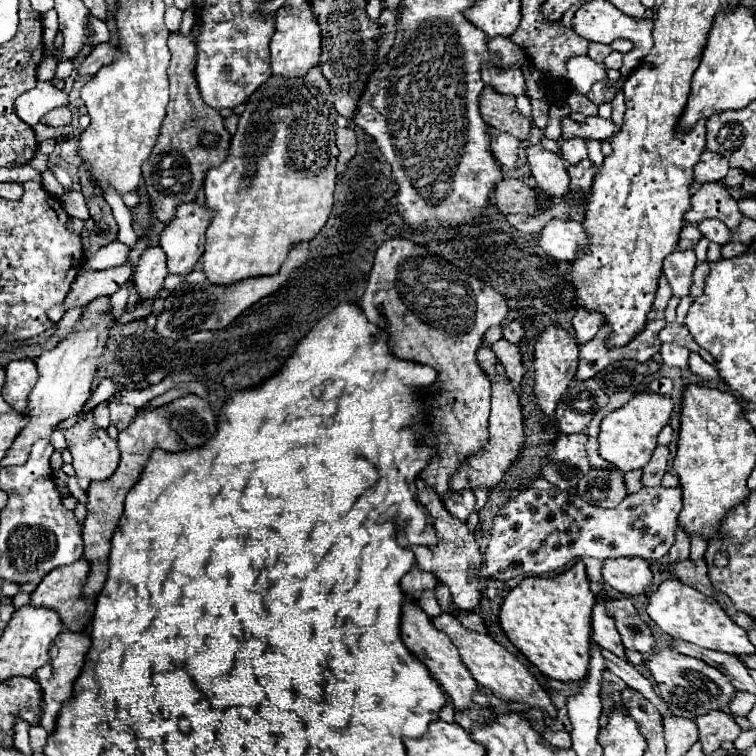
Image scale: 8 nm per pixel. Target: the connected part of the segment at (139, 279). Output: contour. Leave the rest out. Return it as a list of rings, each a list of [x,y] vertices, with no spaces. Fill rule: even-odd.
[[[162,247],[146,249],[134,271],[134,285],[136,285],[140,299],[142,301],[154,299],[160,293],[166,275],[168,275],[166,255],[164,255]]]

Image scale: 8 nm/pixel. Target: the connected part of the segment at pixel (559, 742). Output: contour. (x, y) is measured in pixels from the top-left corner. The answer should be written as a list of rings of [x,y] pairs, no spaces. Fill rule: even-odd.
[[[544,729],[544,739],[550,743],[550,745],[554,745],[554,747],[562,747],[562,749],[570,749],[572,747],[572,743],[570,743],[570,733],[566,733],[566,731],[552,731],[552,729]]]

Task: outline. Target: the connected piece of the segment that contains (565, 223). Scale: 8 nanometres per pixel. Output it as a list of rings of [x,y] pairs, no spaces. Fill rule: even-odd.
[[[552,219],[540,233],[540,247],[556,261],[574,261],[582,243],[586,233],[574,219]]]

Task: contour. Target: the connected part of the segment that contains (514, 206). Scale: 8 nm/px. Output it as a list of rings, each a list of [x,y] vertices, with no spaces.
[[[502,179],[494,189],[494,207],[498,213],[534,215],[538,209],[536,191],[520,179]]]

